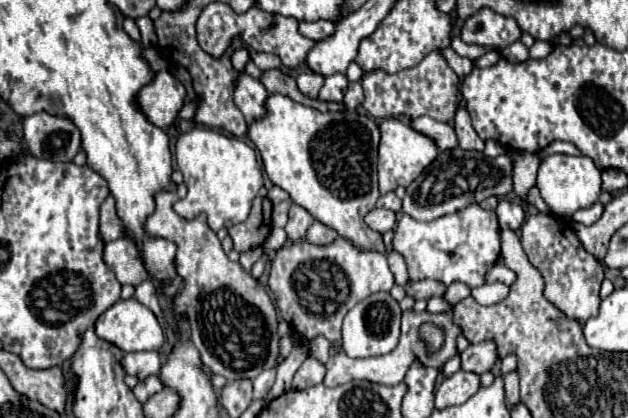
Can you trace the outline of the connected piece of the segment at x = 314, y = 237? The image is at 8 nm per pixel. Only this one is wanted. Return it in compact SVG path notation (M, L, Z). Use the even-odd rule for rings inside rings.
M315 221L315 223L313 223L311 227L309 227L309 231L307 231L305 239L307 239L309 243L317 243L317 245L325 245L325 243L331 243L333 239L337 239L337 233L335 233L333 229L329 229L327 225L323 225L323 223Z

